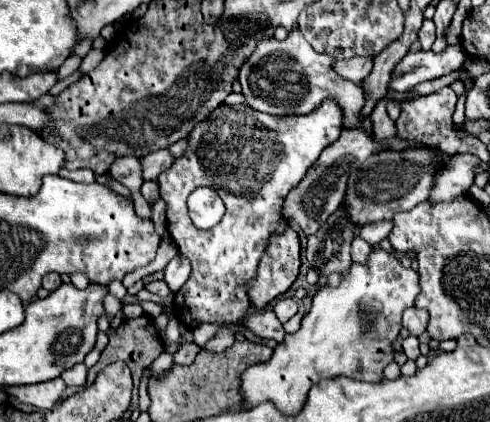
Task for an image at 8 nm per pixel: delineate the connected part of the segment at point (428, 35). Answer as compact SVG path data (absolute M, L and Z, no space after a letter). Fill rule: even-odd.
M424 20L422 28L420 28L420 34L418 34L418 40L422 44L422 50L430 50L432 44L434 44L434 38L436 38L434 22L432 20Z

